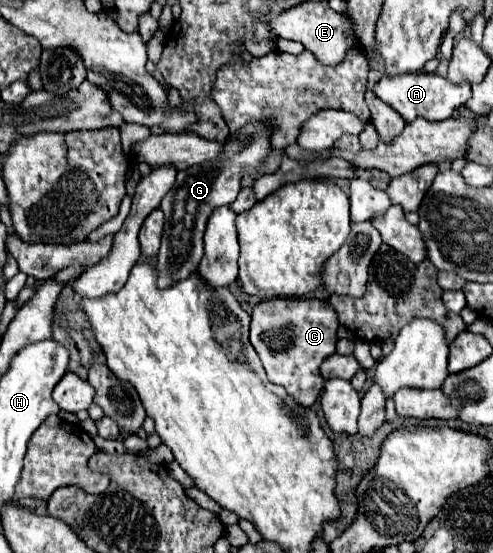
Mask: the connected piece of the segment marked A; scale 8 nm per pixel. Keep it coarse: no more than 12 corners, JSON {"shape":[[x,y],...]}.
{"shape":[[427,72],[385,76],[375,94],[407,122],[447,120],[471,84]]}

